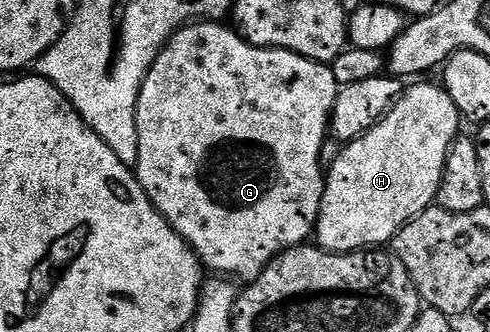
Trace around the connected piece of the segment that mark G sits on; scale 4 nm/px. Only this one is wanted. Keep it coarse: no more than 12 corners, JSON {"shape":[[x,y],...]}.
{"shape":[[179,27],[138,184],[211,272],[315,234],[331,64]]}

